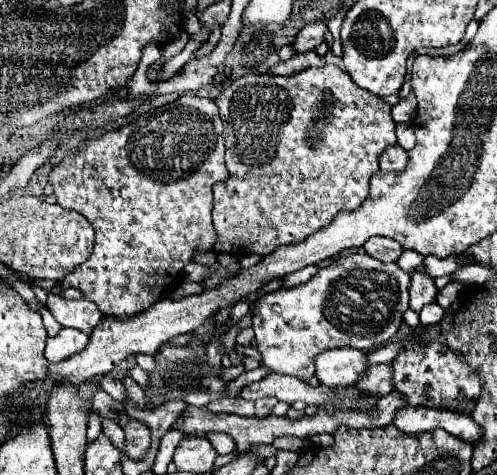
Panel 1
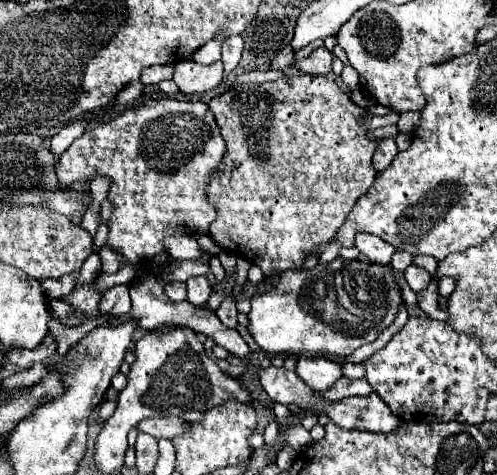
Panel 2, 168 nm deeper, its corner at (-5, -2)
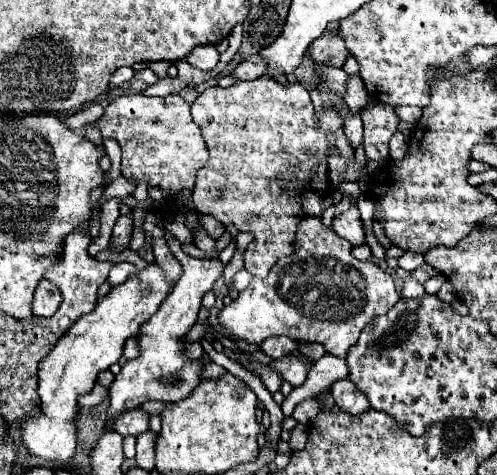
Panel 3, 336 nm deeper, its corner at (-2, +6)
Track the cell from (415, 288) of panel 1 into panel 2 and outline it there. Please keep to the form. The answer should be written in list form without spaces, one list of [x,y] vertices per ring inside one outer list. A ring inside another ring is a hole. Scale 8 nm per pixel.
[[[408,266],[406,272],[404,272],[404,276],[406,276],[408,286],[410,286],[416,294],[418,294],[420,290],[424,290],[424,288],[430,284],[430,280],[432,280],[432,276],[430,276],[426,270],[418,268],[418,266]]]

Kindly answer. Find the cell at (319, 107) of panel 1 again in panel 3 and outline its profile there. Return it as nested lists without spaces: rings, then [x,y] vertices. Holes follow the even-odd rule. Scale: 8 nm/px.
[[[261,76],[257,80],[239,82],[229,88],[213,86],[203,90],[199,98],[191,104],[191,116],[195,124],[199,124],[207,150],[211,154],[205,168],[197,172],[197,182],[193,188],[195,210],[211,214],[223,224],[233,222],[241,232],[247,230],[255,236],[253,242],[247,246],[245,262],[247,272],[255,278],[267,278],[267,272],[277,262],[277,258],[289,256],[293,252],[293,240],[299,222],[305,216],[321,212],[321,202],[325,198],[327,188],[331,186],[327,174],[327,132],[335,136],[341,156],[349,162],[349,168],[343,174],[345,182],[359,182],[361,178],[367,178],[367,170],[355,164],[355,154],[343,134],[341,114],[335,108],[327,108],[317,120],[309,92],[299,82],[283,86],[267,76]]]

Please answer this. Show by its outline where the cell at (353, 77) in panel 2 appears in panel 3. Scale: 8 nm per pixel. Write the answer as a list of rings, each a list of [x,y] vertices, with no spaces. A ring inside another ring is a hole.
[[[349,76],[349,84],[347,84],[347,108],[349,112],[359,112],[365,104],[367,104],[367,90],[365,84],[359,76]]]

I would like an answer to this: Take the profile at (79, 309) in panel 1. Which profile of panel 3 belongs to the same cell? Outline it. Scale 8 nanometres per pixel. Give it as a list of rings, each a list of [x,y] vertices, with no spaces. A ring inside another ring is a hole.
[[[117,262],[113,268],[111,268],[111,272],[109,272],[109,282],[111,282],[111,286],[119,286],[119,284],[123,284],[131,274],[135,274],[137,272],[137,266],[135,264],[131,264],[131,262]]]

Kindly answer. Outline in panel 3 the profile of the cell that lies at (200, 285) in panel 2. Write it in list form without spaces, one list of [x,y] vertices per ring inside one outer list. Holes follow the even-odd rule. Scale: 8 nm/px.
[[[179,248],[179,254],[175,254],[177,260],[181,262],[183,266],[183,274],[181,278],[177,280],[177,284],[173,286],[173,290],[169,292],[169,296],[165,298],[165,302],[161,304],[161,308],[157,310],[157,314],[143,324],[141,328],[141,334],[139,334],[139,348],[141,348],[141,354],[135,358],[135,360],[129,360],[125,362],[125,366],[121,368],[121,372],[115,376],[113,384],[109,386],[109,396],[111,396],[111,406],[109,406],[109,412],[107,412],[107,426],[111,430],[111,424],[109,420],[113,420],[113,416],[121,414],[123,410],[131,410],[131,408],[137,408],[139,404],[147,402],[147,400],[161,400],[161,402],[179,402],[183,398],[187,398],[193,388],[201,382],[201,376],[199,376],[199,370],[203,368],[203,362],[201,360],[189,360],[183,352],[185,352],[185,342],[181,340],[183,334],[187,334],[187,330],[197,322],[197,312],[201,308],[201,300],[203,296],[213,288],[213,284],[217,282],[217,278],[223,274],[225,270],[225,264],[219,260],[219,258],[193,258],[193,256],[187,256],[185,252],[181,252]]]

